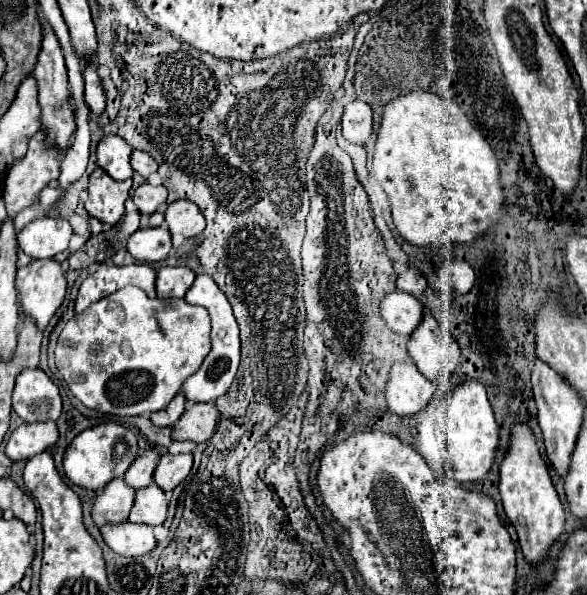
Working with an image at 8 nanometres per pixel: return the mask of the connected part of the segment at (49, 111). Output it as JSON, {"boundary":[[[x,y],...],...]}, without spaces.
{"boundary":[[[40,21],[42,25],[42,47],[38,53],[38,61],[34,67],[34,77],[38,79],[38,99],[40,99],[40,109],[42,109],[42,125],[48,129],[48,141],[58,143],[58,147],[68,149],[72,133],[76,131],[74,115],[68,105],[68,75],[66,75],[66,63],[64,63],[64,53],[58,43],[58,37],[54,31],[48,27],[46,21]]]}

